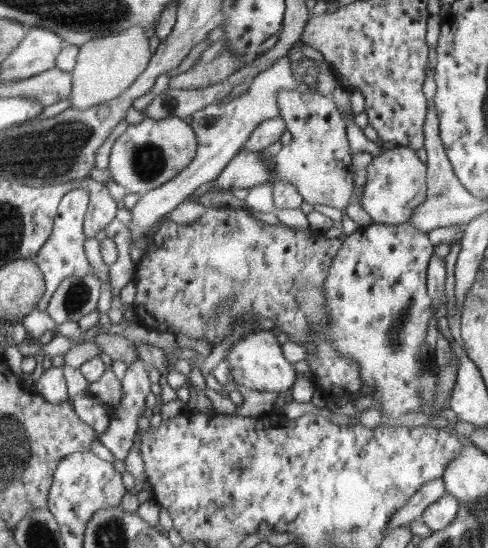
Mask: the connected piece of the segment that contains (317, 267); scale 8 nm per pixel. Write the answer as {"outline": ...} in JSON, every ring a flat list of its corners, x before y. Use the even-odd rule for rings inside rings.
{"outline":[[221,206,216,209,208,208,199,220,191,222,191,224,176,224,173,220,167,220,165,218,159,223,160,227,154,238,148,243,144,256,135,264,134,278,132,281,134,281,137,287,136,301,133,304,137,322,144,327,157,331,171,332,174,335,183,334,183,336,193,338,193,340,205,340,205,342,214,346,229,336,233,330,234,323,246,315,260,317,263,321,273,319,275,320,275,327,279,328,283,334,287,334,289,341,294,342,294,344,301,344,301,346,305,348,305,362,308,365,306,371,312,375,312,381,310,383,315,385,317,390,321,390,321,394,325,396,328,404,339,401,354,402,361,396,359,390,363,388,364,379,361,378,360,366,359,363,357,363,357,359,351,359,351,357,347,357,347,355,343,355,343,353,337,351,333,342,325,337,325,327,327,327,330,322,330,311,327,305,328,298,325,297,325,290,327,289,328,274,331,272,331,264,343,246,341,237,331,238,329,240,329,238,324,238,323,233,318,233,312,229,300,230,285,226,285,224,282,223,271,226,271,224,265,224,265,222,253,218,249,212,245,212,243,209],[309,336,311,336,311,340,313,340,313,344,315,344,315,351,309,348]]}

